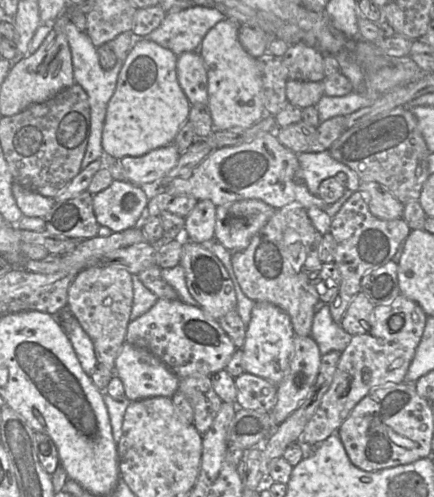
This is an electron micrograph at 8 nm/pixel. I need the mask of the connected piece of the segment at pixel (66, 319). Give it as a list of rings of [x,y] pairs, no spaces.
[[[70,311],[61,313],[60,318],[82,369],[90,376],[97,364],[92,340]]]

